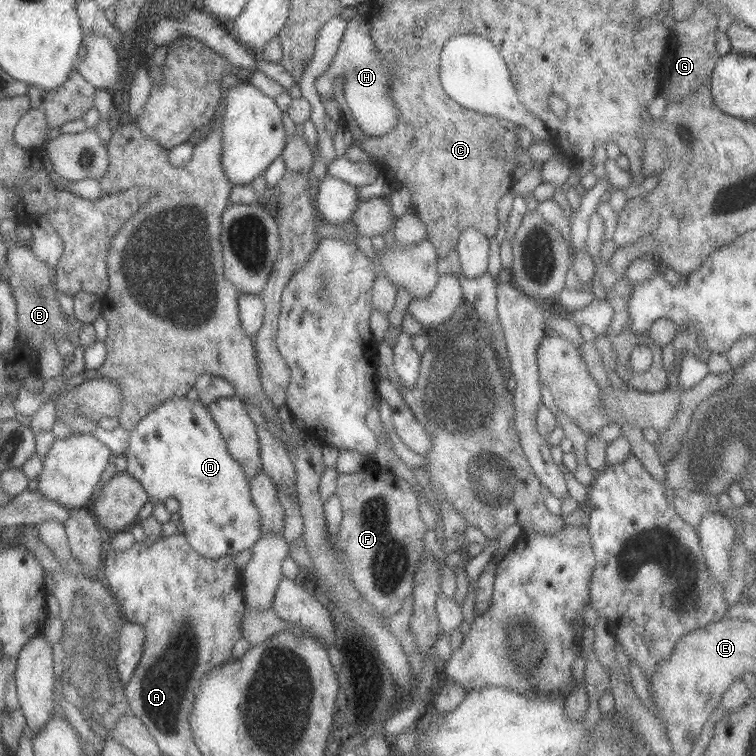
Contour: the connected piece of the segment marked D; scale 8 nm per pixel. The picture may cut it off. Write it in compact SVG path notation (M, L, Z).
M171 397L171 399L163 401L161 404L157 405L157 407L152 408L151 411L143 416L135 427L128 432L127 446L125 446L123 452L119 455L125 456L126 458L127 466L125 473L133 477L142 486L149 498L158 500L161 503L165 502L166 498L177 500L179 509L174 517L175 521L181 522L183 528L181 534L186 538L187 544L201 556L213 559L225 555L235 555L237 552L241 552L241 550L251 547L251 545L253 545L253 543L261 536L260 518L259 515L257 515L257 509L251 500L247 477L245 476L245 473L243 473L241 465L227 453L225 443L223 443L223 437L221 436L221 433L219 433L219 429L215 427L211 415L207 413L207 405L201 403L199 399L196 398L195 401L191 401L187 399L187 397Z

